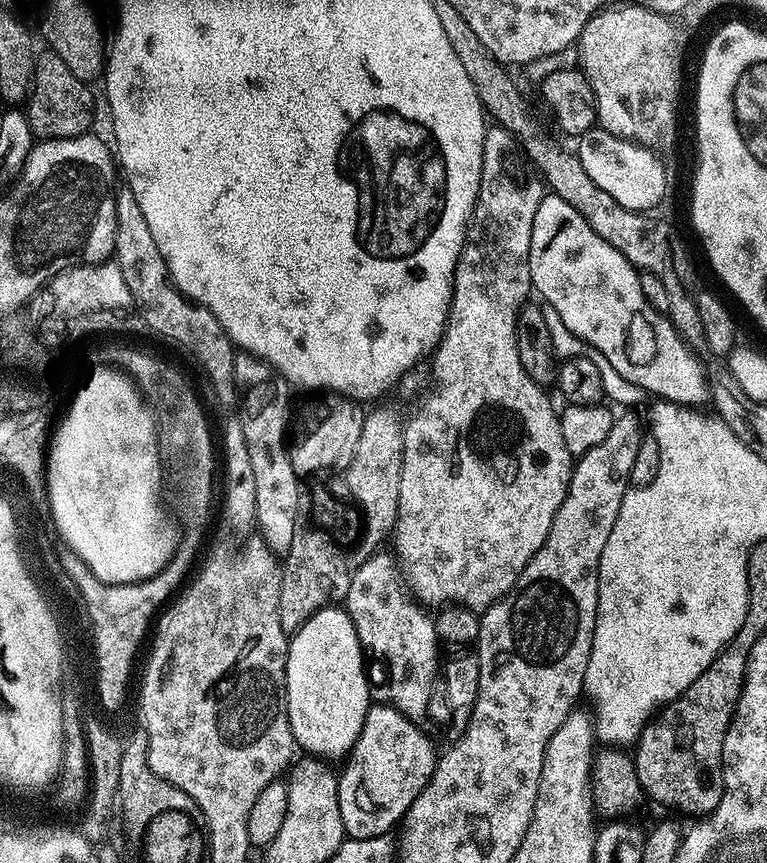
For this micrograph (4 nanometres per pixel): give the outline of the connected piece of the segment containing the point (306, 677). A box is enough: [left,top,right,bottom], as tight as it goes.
[286,606,370,758]

